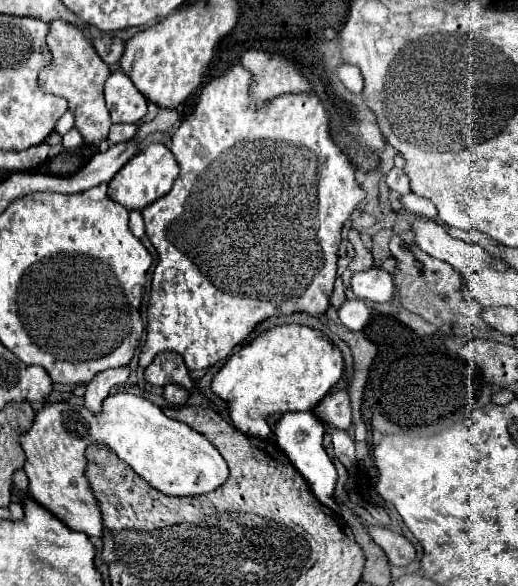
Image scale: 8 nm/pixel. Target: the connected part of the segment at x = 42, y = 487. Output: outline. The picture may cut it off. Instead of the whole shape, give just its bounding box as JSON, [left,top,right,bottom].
[21,393,229,537]

